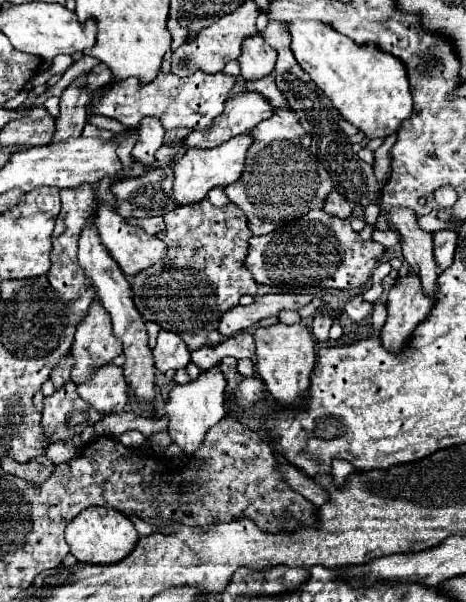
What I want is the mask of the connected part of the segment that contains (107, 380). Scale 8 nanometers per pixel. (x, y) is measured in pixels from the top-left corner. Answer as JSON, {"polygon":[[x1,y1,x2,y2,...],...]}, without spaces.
{"polygon":[[103,365,89,381,77,387,77,393,101,415,121,413,127,403,123,369,115,365]]}

